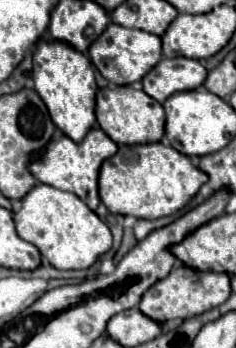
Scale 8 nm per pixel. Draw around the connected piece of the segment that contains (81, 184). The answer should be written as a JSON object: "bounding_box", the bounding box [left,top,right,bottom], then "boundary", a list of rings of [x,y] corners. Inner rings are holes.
{"bounding_box":[31,127,117,211],"boundary":[[[93,127],[81,143],[73,143],[69,137],[53,139],[43,151],[43,155],[39,155],[39,159],[31,163],[31,173],[37,177],[39,183],[75,193],[89,209],[95,211],[99,205],[99,193],[97,193],[99,167],[105,159],[113,157],[115,153],[117,153],[117,143],[111,141],[99,127]]]}

